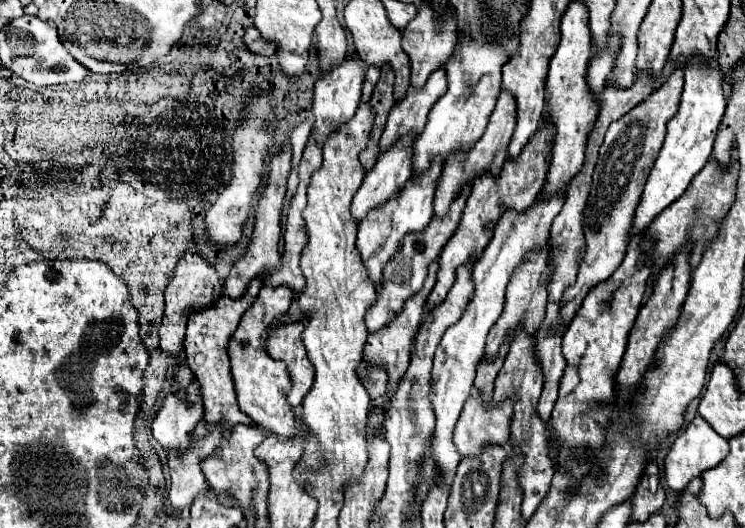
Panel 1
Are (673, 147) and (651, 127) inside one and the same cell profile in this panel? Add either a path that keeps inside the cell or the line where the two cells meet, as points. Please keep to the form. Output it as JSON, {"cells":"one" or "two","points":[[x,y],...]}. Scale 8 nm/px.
{"cells":"two","points":[[648,178],[650,170],[653,169],[654,162],[657,160],[661,147],[665,142],[666,122],[669,122],[670,118],[677,114],[681,101]]}

